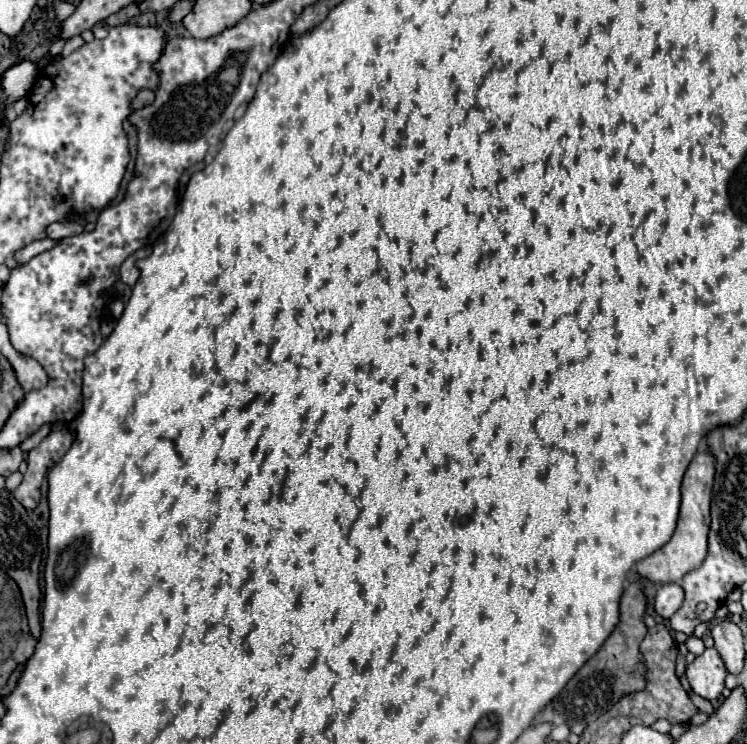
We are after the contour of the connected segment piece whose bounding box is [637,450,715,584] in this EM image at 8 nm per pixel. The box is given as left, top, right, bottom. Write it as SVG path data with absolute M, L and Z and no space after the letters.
M705 450L697 452L697 456L691 460L683 484L681 484L681 508L679 508L679 520L675 534L671 540L637 562L637 574L641 578L647 578L653 584L671 584L671 582L681 582L681 578L699 568L701 562L707 556L707 532L709 532L709 504L711 504L711 486L713 486L713 474L715 474L715 460L711 454Z

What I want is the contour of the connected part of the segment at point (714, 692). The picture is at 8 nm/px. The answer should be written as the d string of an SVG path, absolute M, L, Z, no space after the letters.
M714 647L707 648L691 664L687 664L685 676L695 694L715 702L725 686L727 669Z

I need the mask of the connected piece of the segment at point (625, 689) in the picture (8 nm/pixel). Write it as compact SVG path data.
M629 584L621 596L619 604L619 624L611 632L611 636L605 640L605 644L599 648L599 652L569 680L569 684L563 688L563 692L553 698L545 710L535 718L535 724L549 722L553 726L557 724L575 724L575 722L593 722L597 720L603 710L607 712L613 708L621 696L637 692L645 688L645 668L641 662L639 654L639 642L647 634L647 628L643 624L643 614L645 614L645 596L641 586Z

